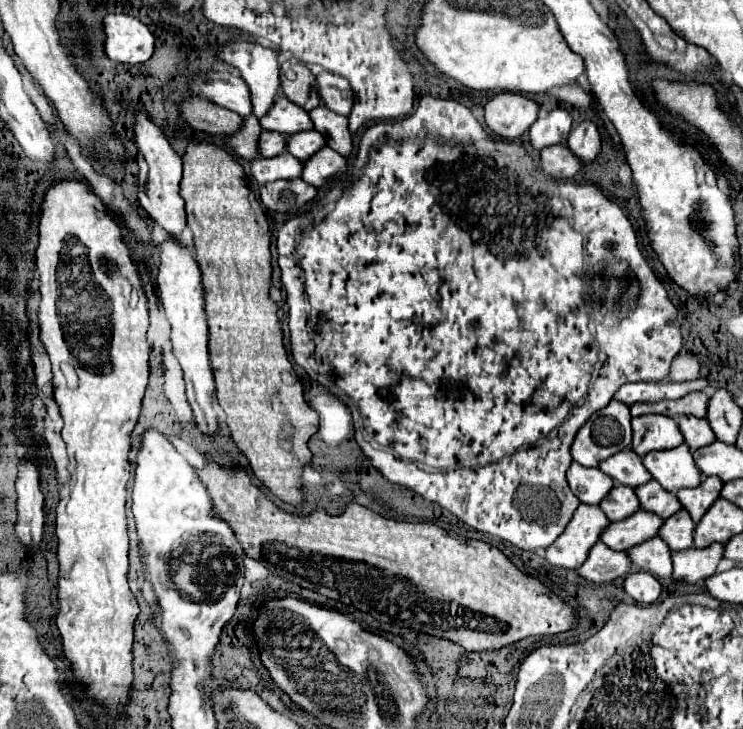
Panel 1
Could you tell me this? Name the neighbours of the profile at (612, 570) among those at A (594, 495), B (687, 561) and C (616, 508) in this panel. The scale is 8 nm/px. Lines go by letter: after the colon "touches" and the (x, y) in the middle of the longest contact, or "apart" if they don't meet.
A: apart
B: apart
C: apart

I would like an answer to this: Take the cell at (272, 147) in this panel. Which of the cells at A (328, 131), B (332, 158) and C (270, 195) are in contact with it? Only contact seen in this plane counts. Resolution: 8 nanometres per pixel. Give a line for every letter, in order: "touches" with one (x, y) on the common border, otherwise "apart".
A: apart
B: apart
C: apart

